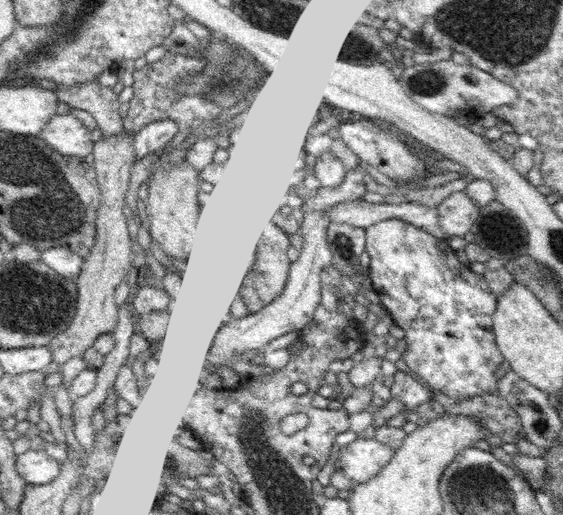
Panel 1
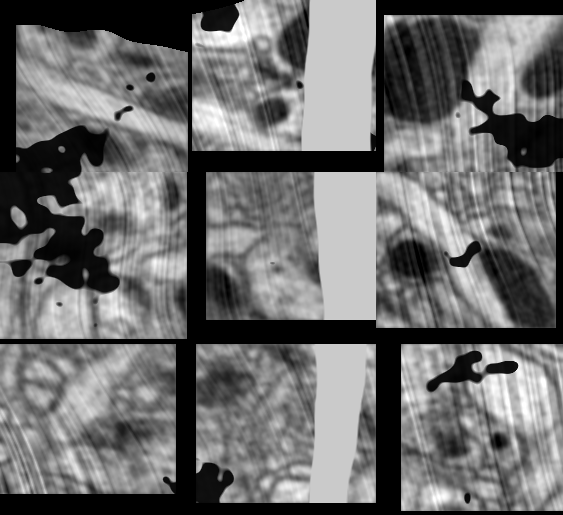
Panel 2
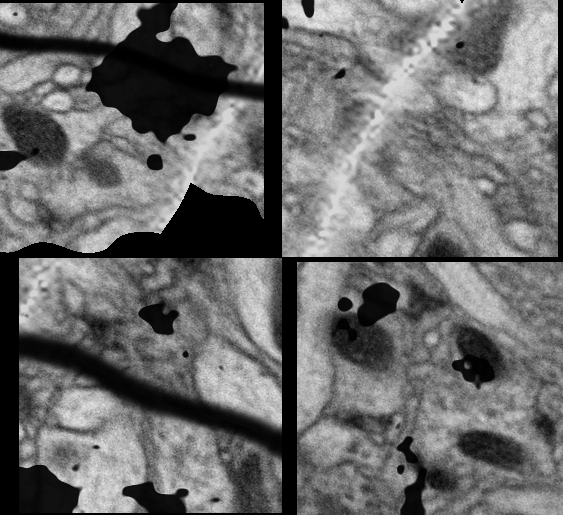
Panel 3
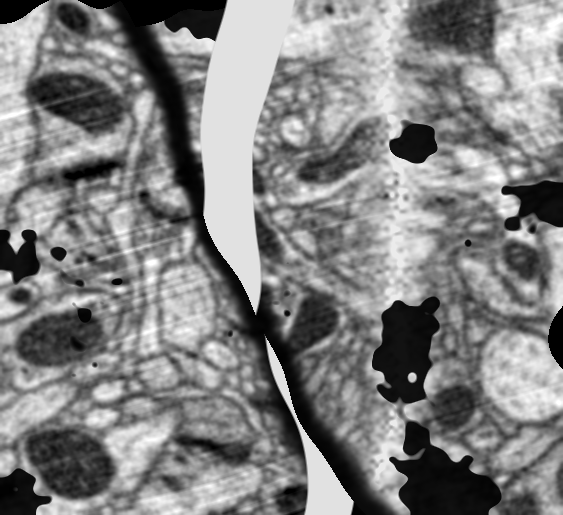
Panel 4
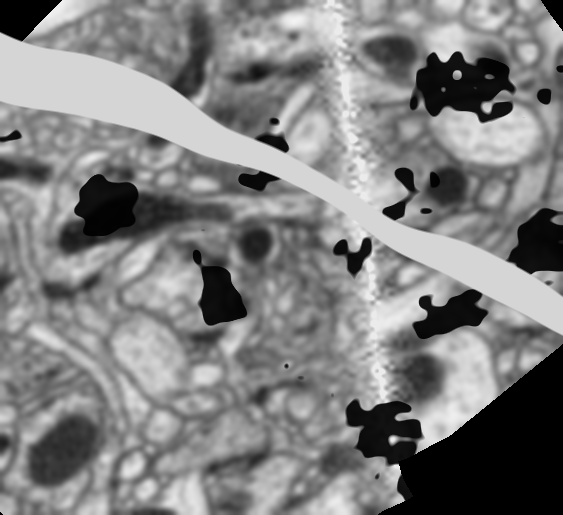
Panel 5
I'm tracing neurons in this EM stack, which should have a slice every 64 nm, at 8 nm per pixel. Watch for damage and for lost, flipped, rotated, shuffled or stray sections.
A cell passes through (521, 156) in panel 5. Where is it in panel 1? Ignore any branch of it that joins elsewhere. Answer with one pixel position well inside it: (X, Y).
(542, 352)

